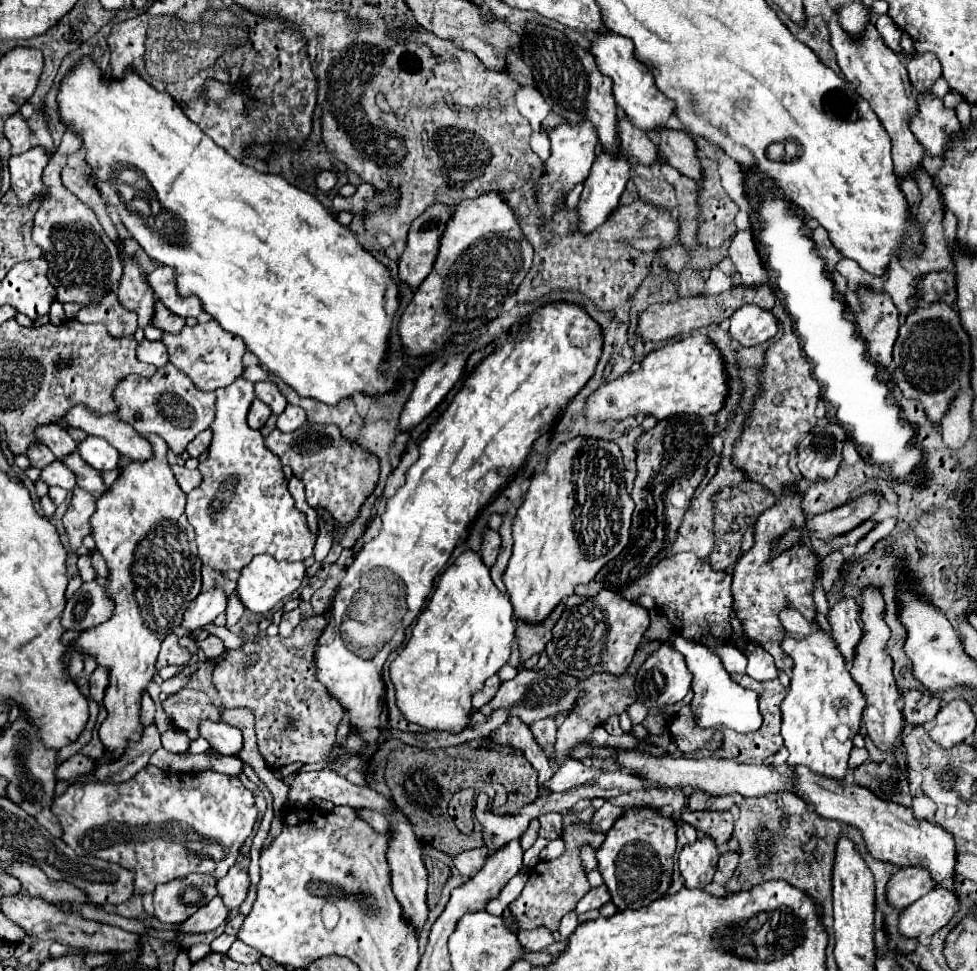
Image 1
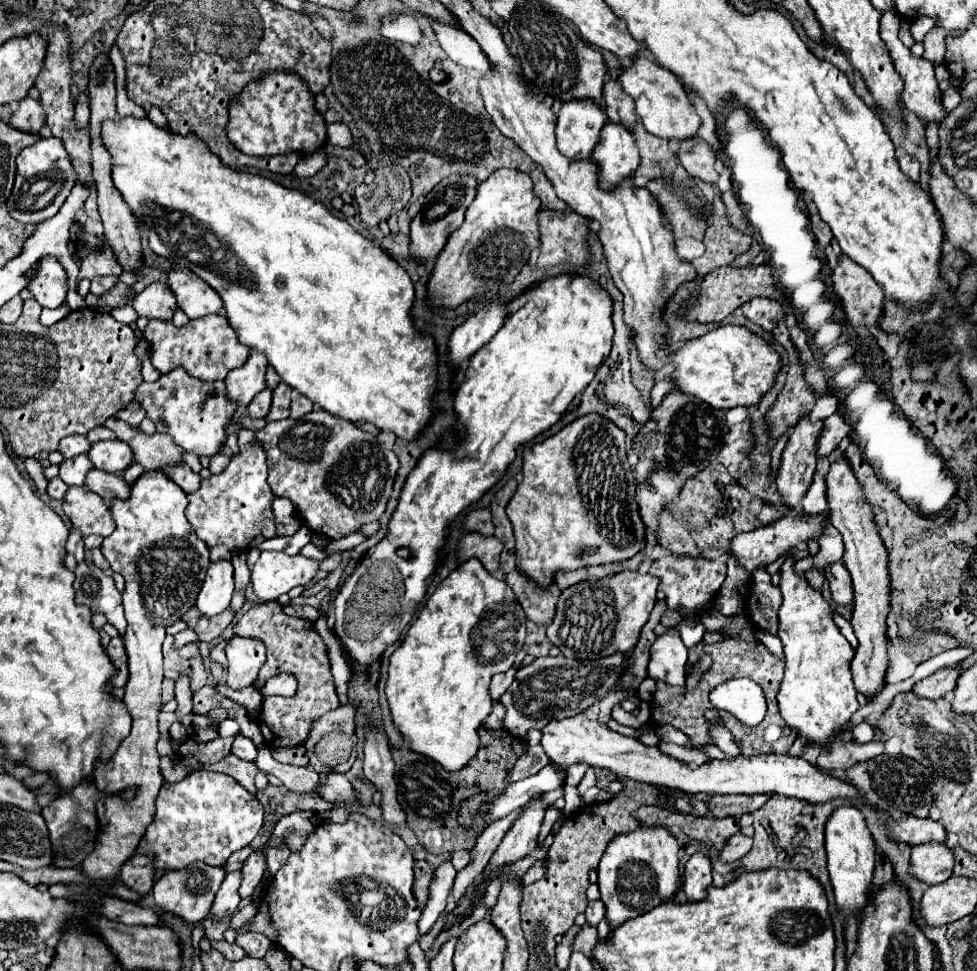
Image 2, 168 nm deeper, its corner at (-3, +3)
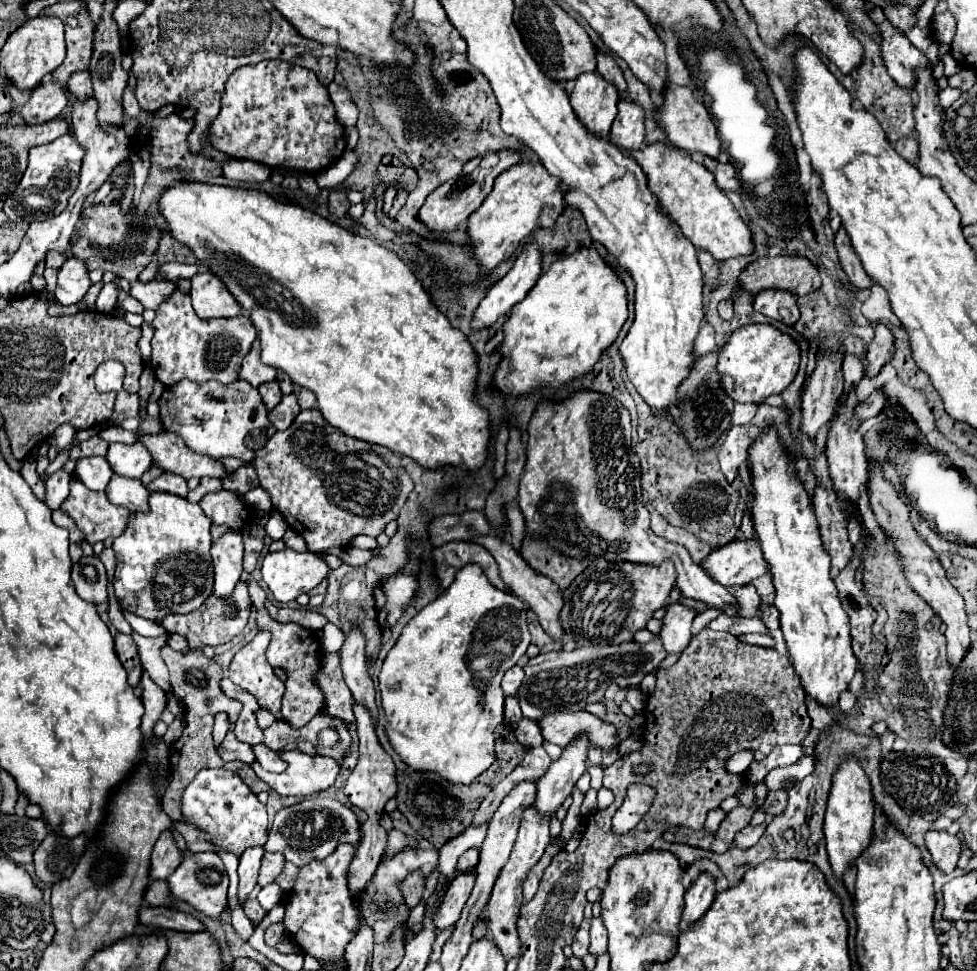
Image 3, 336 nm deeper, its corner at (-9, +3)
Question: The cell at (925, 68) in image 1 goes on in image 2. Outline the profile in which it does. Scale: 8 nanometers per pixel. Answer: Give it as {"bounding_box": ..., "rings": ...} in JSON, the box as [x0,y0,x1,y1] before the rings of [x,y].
{"bounding_box":[922,27,946,65],"rings":[[[934,27],[928,31],[928,35],[924,37],[924,55],[922,55],[926,61],[934,65],[940,65],[944,61],[944,53],[946,53],[944,37],[946,37],[946,31],[942,31],[940,27]]]}

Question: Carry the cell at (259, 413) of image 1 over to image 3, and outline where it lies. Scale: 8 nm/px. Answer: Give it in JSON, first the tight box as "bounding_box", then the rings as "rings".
{"bounding_box":[258,379,282,411],"rings":[[[274,379],[274,381],[268,381],[268,383],[262,383],[262,385],[258,387],[258,391],[260,391],[260,395],[262,395],[262,399],[264,399],[264,403],[266,403],[266,407],[268,407],[270,411],[282,401],[282,391],[280,391],[276,379]]]}

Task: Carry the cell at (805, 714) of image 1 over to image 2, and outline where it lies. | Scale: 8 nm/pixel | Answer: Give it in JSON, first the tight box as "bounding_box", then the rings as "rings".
{"bounding_box":[778,557,860,747],"rings":[[[788,557],[780,569],[780,591],[784,601],[778,611],[778,637],[784,645],[786,671],[778,691],[778,707],[782,719],[798,737],[806,739],[810,745],[826,747],[826,743],[846,731],[850,717],[860,709],[856,699],[858,691],[850,675],[854,649],[832,621],[832,607],[828,601],[824,601],[820,591],[814,591],[806,579],[798,577],[792,565],[794,561]]]}

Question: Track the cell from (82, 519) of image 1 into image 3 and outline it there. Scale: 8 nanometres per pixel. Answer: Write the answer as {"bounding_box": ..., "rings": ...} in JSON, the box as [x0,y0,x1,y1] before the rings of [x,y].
{"bounding_box":[60,473,130,545],"rings":[[[72,473],[70,495],[60,509],[74,519],[90,545],[106,537],[118,537],[130,519],[128,509],[112,505],[106,493],[84,487],[84,483],[76,479],[76,473]]]}

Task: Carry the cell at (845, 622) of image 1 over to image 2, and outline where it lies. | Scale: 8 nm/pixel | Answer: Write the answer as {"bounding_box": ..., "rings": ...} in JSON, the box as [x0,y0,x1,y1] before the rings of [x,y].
{"bounding_box":[826,561,854,607],"rings":[[[842,561],[832,563],[826,569],[826,579],[830,583],[830,591],[832,591],[832,601],[836,605],[844,605],[850,607],[854,603],[854,587],[852,587],[852,579],[850,573],[846,571],[846,565]]]}

